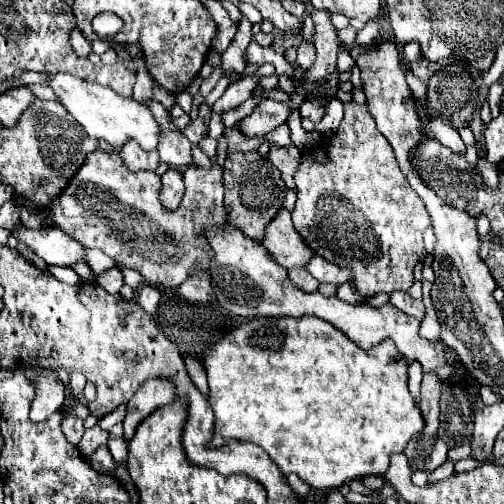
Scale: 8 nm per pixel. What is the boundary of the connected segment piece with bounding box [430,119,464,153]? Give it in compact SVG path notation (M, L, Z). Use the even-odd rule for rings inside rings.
M432 119L432 127L430 127L430 129L432 129L434 137L436 137L442 145L446 145L448 149L452 149L454 153L460 153L460 149L464 149L464 143L462 143L458 131L452 129L446 121L442 121L442 119Z

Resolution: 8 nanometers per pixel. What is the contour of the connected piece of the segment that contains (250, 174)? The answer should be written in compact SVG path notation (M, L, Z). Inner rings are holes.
M256 151L230 153L224 163L224 189L224 209L228 213L228 221L242 229L246 237L262 241L266 225L280 213L284 203L286 185L280 179L280 171Z

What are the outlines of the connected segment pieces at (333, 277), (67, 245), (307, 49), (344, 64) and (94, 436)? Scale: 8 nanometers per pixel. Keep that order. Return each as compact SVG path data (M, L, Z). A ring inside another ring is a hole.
M314 255L306 265L308 273L318 279L320 283L332 283L332 285L340 285L344 281L350 281L350 271L348 269L340 269L338 265L322 259L320 255Z
M58 227L42 229L12 229L20 243L26 243L36 255L40 255L48 265L72 267L84 261L84 245L76 241L70 233Z
M302 43L298 47L298 57L296 57L296 65L300 67L300 71L310 69L314 65L314 61L316 61L316 49L314 49L314 45Z
M340 47L340 51L338 51L338 61L336 61L336 71L338 71L338 73L344 73L344 71L348 71L352 65L354 65L354 59L350 57L348 51L344 51L344 49Z
M92 427L92 429L86 429L82 441L78 443L78 449L82 451L82 455L92 455L98 447L102 447L106 443L108 443L108 431L104 431L100 427Z

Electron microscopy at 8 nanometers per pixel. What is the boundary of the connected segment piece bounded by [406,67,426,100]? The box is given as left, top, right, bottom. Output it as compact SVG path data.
M406 67L406 82L408 87L417 99L422 99L426 95L426 86L418 79L409 68Z

